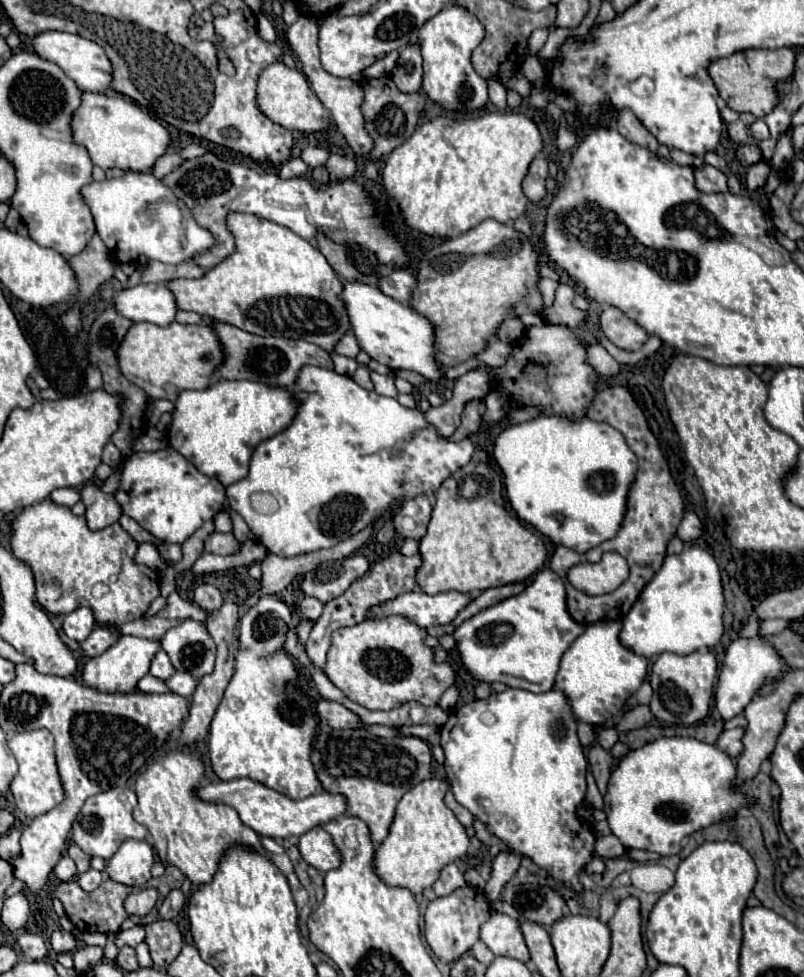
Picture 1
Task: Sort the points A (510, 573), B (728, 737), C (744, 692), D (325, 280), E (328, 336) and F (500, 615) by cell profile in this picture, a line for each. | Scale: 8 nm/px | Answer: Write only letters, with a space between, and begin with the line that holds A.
A
B
C
D E
F

